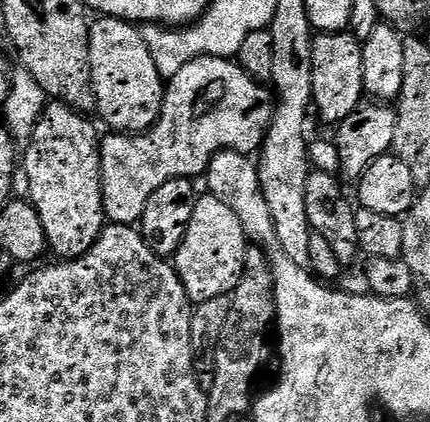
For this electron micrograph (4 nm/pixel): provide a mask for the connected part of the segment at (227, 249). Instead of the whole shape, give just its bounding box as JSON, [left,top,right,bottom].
[175,202,247,302]

